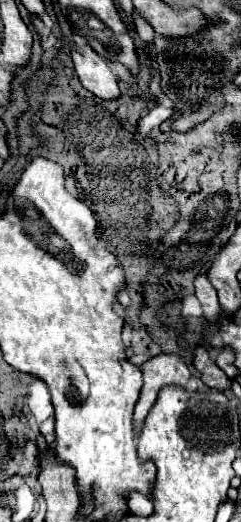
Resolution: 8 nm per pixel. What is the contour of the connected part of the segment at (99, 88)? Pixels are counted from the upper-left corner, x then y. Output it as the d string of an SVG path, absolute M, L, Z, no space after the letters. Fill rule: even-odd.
M75 46L73 64L83 88L89 90L91 94L103 100L117 100L121 96L117 78L107 66L107 60L101 58L91 46L83 46L83 48Z

